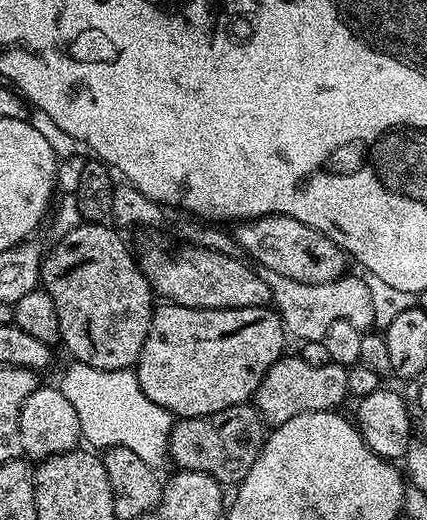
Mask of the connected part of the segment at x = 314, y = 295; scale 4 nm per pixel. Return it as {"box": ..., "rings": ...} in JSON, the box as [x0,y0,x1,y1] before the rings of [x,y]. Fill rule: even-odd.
{"box":[257,268,375,342],"rings":[[[258,268],[257,274],[268,286],[273,307],[278,317],[282,319],[282,325],[293,339],[294,336],[298,339],[298,342],[324,339],[328,330],[341,320],[352,322],[352,326],[363,330],[375,327],[372,294],[369,283],[365,279],[361,280],[358,276],[344,274],[332,282],[305,284],[304,282],[292,282],[292,278],[284,278],[276,274],[276,270],[267,268]]]}

